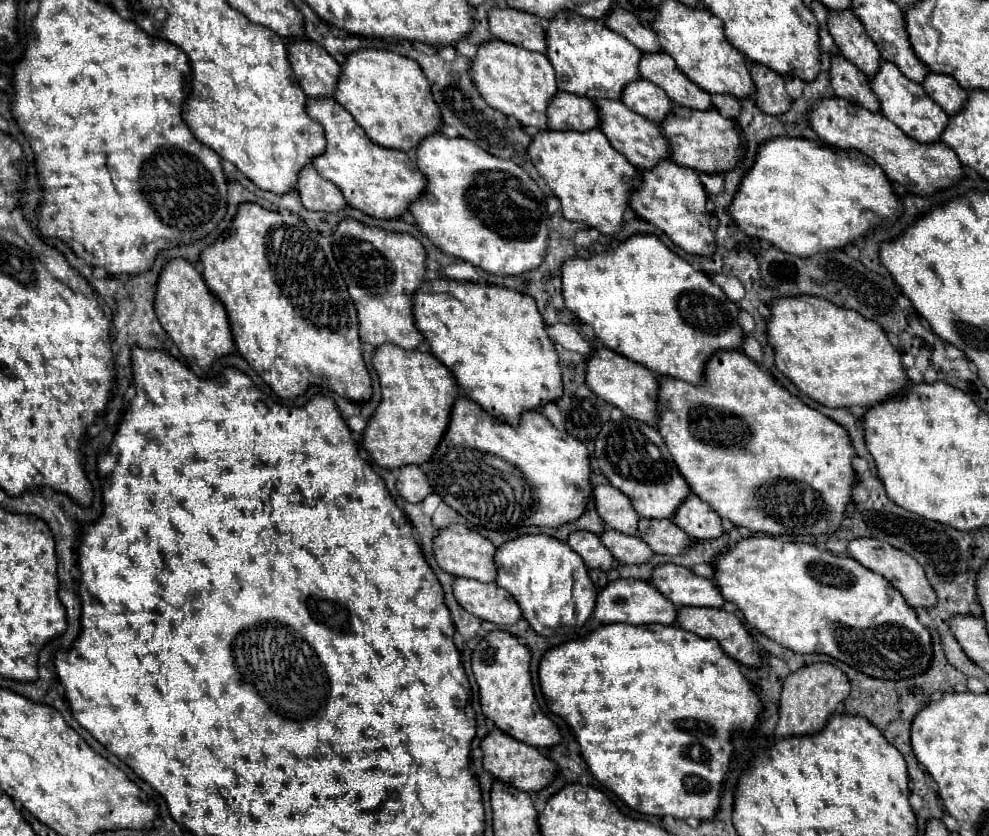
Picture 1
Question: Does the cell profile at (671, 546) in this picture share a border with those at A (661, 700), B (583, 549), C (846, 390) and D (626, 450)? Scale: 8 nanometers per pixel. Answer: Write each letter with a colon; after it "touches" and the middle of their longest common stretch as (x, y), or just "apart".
A: apart
B: apart
C: apart
D: touches (655, 517)

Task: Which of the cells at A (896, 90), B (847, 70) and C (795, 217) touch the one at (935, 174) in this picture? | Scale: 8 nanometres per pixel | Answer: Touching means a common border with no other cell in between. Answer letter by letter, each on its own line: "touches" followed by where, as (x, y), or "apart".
A: touches (904, 132)
B: touches (856, 104)
C: touches (877, 164)

